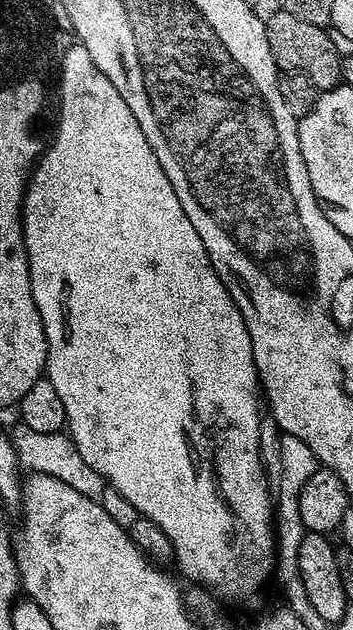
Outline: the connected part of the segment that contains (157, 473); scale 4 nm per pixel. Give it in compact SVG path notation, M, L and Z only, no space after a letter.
M72 44L67 51L64 49L61 54L57 121L54 123L53 137L50 139L47 149L40 153L29 175L27 193L23 196L23 239L29 260L29 280L33 292L33 304L37 304L37 312L41 316L41 324L45 328L45 340L47 341L45 376L51 381L53 388L57 388L57 393L61 395L61 404L65 404L65 416L67 417L65 430L71 441L75 443L75 453L81 460L85 460L85 464L89 464L89 468L93 468L93 472L100 474L109 483L110 489L121 492L121 496L125 496L125 500L129 500L129 504L133 504L133 508L137 508L140 516L153 520L153 524L157 524L157 528L161 528L161 532L165 532L165 536L169 536L173 562L179 565L179 570L185 577L195 581L192 583L214 592L220 599L247 598L250 594L257 593L259 586L266 584L271 570L273 574L273 567L277 562L275 555L277 534L273 529L273 499L271 491L267 488L267 476L263 473L263 461L259 455L261 387L259 373L253 360L253 344L249 340L249 332L245 328L245 320L239 311L238 302L233 300L233 296L227 291L225 284L221 284L221 280L209 260L209 252L205 252L205 244L201 244L201 236L197 236L197 228L193 228L193 224L189 224L189 216L185 216L185 208L181 208L181 200L177 200L177 192L173 192L173 184L169 184L169 176L165 172L165 168L161 168L161 160L157 160L153 148L149 148L149 140L145 140L145 132L141 132L141 124L137 124L133 112L129 112L129 104L125 104L125 100L121 100L121 92L117 92L117 88L113 88L113 84L109 84L109 76L105 76L105 72L101 72L101 68L97 68L97 64L93 64L93 56L89 56L85 46Z

